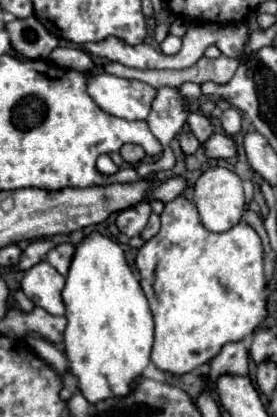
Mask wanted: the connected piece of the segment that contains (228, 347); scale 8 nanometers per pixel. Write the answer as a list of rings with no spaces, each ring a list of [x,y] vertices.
[[[242,341],[226,343],[222,351],[210,361],[210,377],[216,379],[222,373],[246,375],[248,373],[248,349]]]

